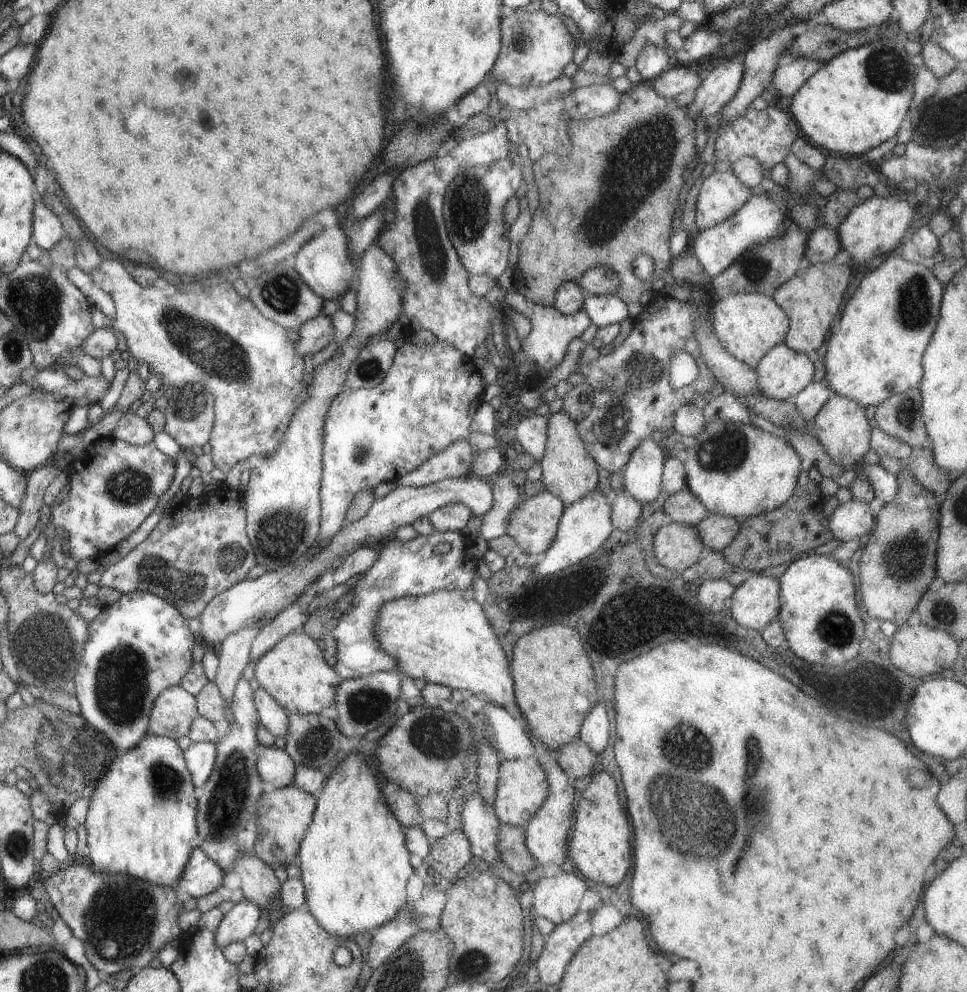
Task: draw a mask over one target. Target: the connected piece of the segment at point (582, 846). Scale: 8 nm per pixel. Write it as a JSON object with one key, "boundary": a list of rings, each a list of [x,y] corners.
{"boundary":[[[600,771],[592,777],[592,782],[584,788],[578,806],[573,810],[567,856],[578,874],[594,882],[603,882],[604,889],[617,886],[631,868],[630,824],[620,806],[616,780],[607,771]]]}

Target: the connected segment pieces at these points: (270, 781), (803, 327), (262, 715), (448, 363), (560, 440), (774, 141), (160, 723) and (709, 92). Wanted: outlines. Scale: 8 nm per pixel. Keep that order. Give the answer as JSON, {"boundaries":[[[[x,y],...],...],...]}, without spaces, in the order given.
{"boundaries":[[[[261,745],[256,752],[256,768],[266,787],[281,789],[293,784],[296,766],[284,749]]],[[[834,260],[814,263],[805,266],[801,273],[795,273],[772,293],[774,302],[784,310],[789,320],[789,329],[783,342],[788,348],[804,354],[817,352],[842,306],[851,274],[852,267],[849,264],[837,264]]],[[[262,687],[253,692],[259,722],[274,737],[285,736],[289,725],[289,715],[285,708],[272,698]]],[[[437,339],[433,344],[406,341],[396,349],[394,360],[384,380],[371,389],[344,389],[329,406],[323,424],[321,521],[314,545],[329,541],[342,529],[352,499],[360,491],[374,491],[380,482],[396,481],[407,475],[432,455],[443,451],[455,440],[466,439],[471,432],[475,412],[483,403],[485,384],[473,358]]],[[[564,411],[552,413],[546,427],[545,453],[540,460],[542,476],[539,479],[544,484],[545,490],[563,500],[566,506],[598,488],[598,478],[600,478],[598,475],[600,467],[590,456],[576,425],[577,421]]],[[[774,106],[765,109],[748,107],[735,121],[724,125],[719,131],[715,141],[715,158],[718,161],[736,160],[753,156],[764,169],[770,170],[791,153],[791,144],[802,136],[802,132],[793,117],[777,110]]],[[[179,684],[161,692],[153,702],[148,735],[160,735],[177,741],[186,736],[198,717],[196,699]]],[[[742,56],[724,59],[702,78],[694,100],[685,108],[694,122],[697,118],[714,116],[736,94],[744,74]]]]}

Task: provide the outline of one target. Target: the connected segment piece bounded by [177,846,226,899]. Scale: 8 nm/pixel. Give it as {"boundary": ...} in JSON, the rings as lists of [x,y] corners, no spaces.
{"boundary":[[[194,846],[177,887],[182,888],[188,898],[197,899],[222,886],[225,876],[221,868],[202,849]]]}

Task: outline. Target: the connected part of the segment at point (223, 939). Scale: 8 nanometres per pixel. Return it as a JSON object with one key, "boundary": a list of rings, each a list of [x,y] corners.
{"boundary":[[[248,899],[239,902],[224,915],[215,932],[213,943],[222,952],[232,943],[243,942],[254,933],[260,920],[260,909]]]}

